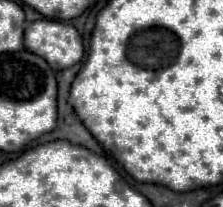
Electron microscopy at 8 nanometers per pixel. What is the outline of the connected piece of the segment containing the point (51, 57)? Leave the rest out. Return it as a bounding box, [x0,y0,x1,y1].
[24,19,84,71]

